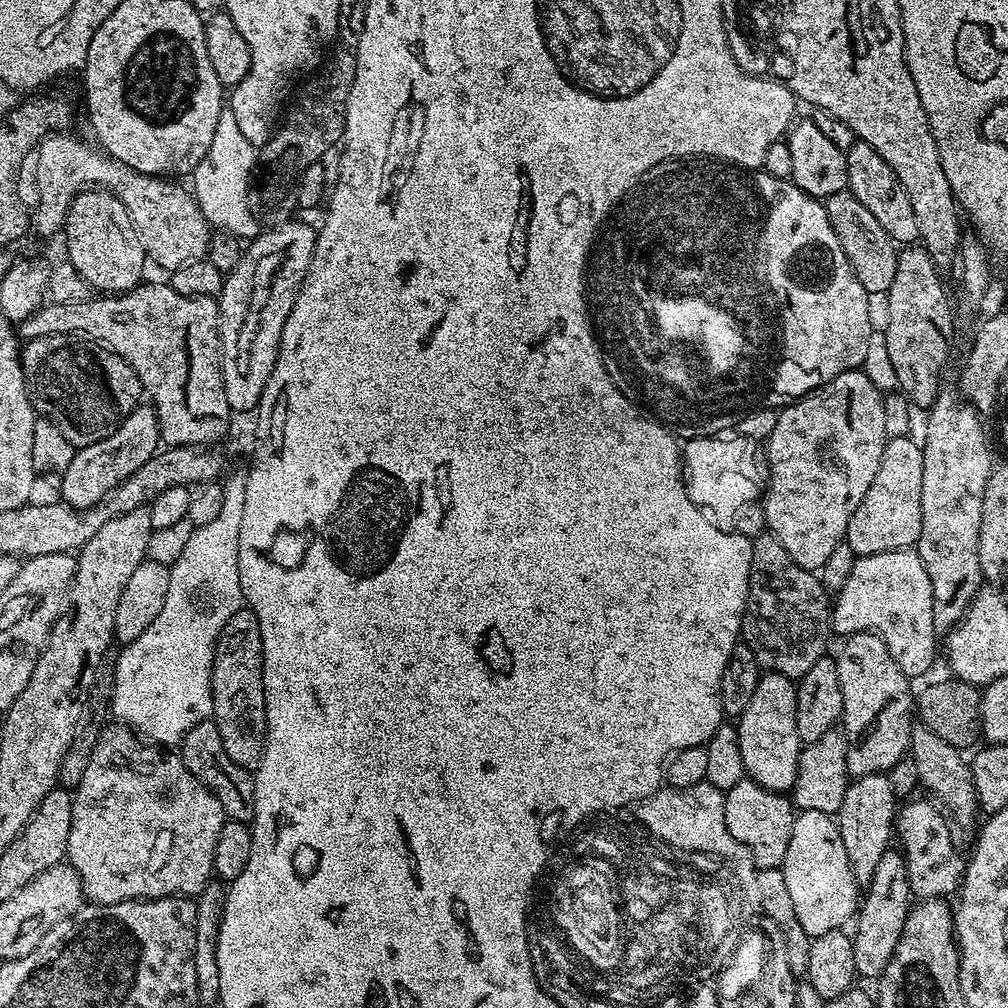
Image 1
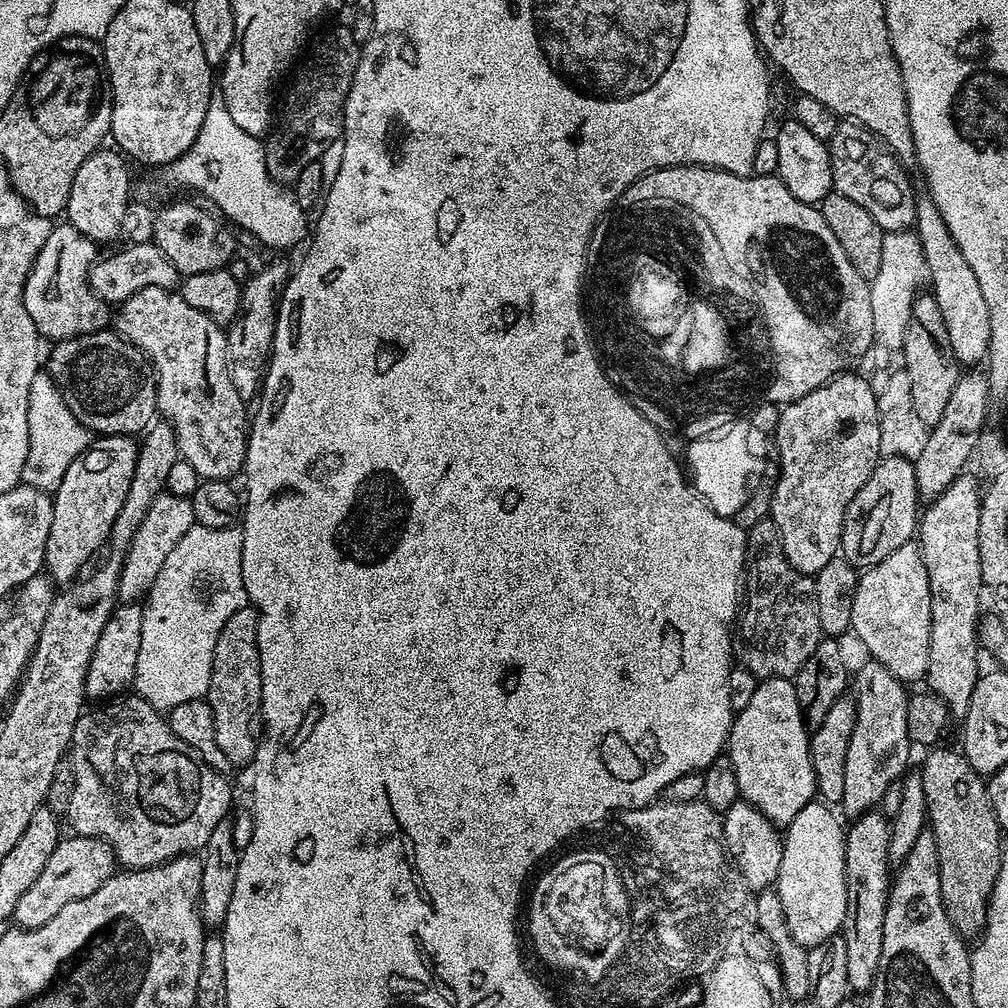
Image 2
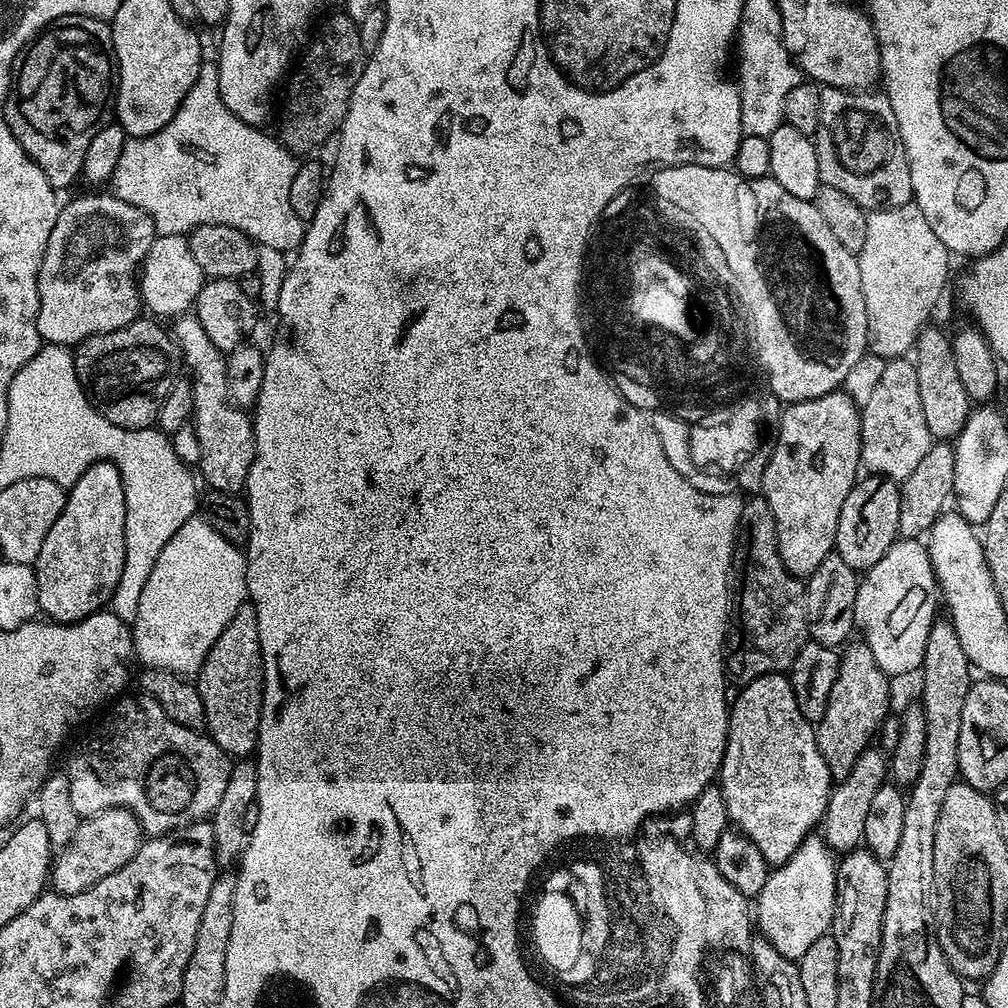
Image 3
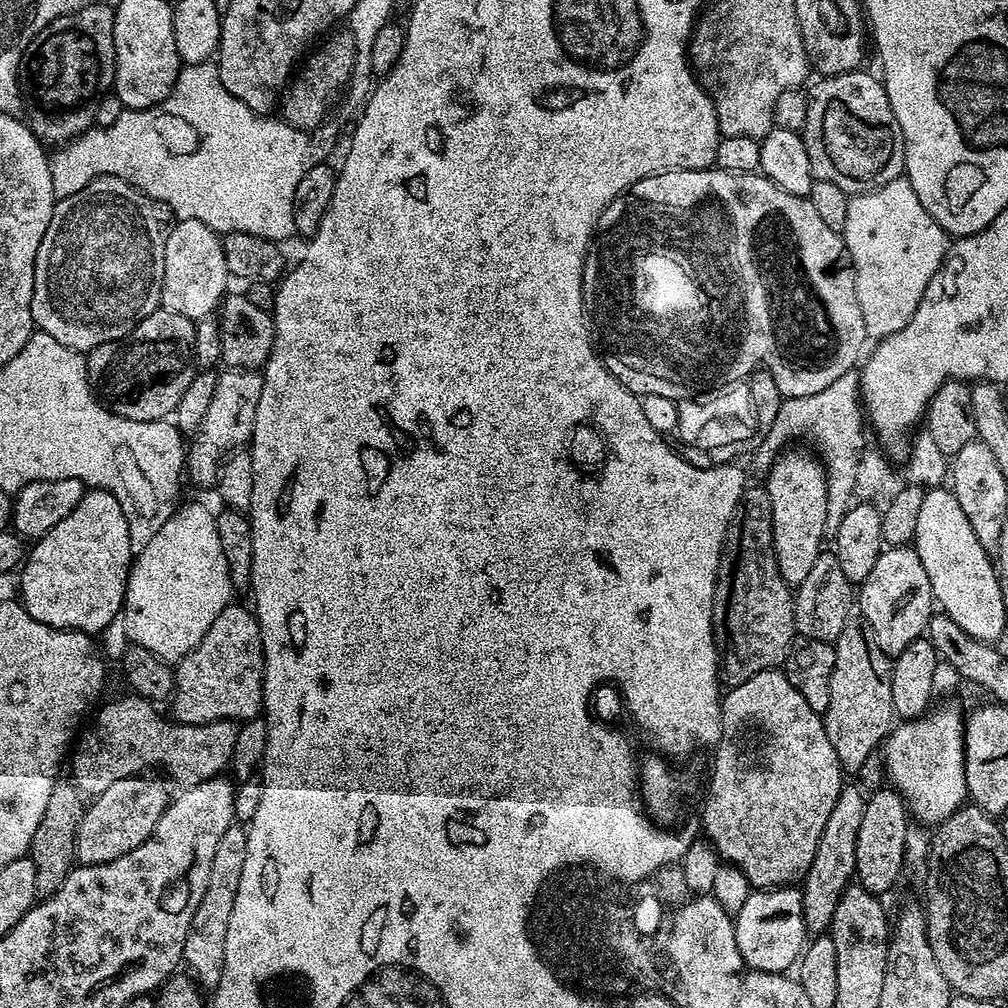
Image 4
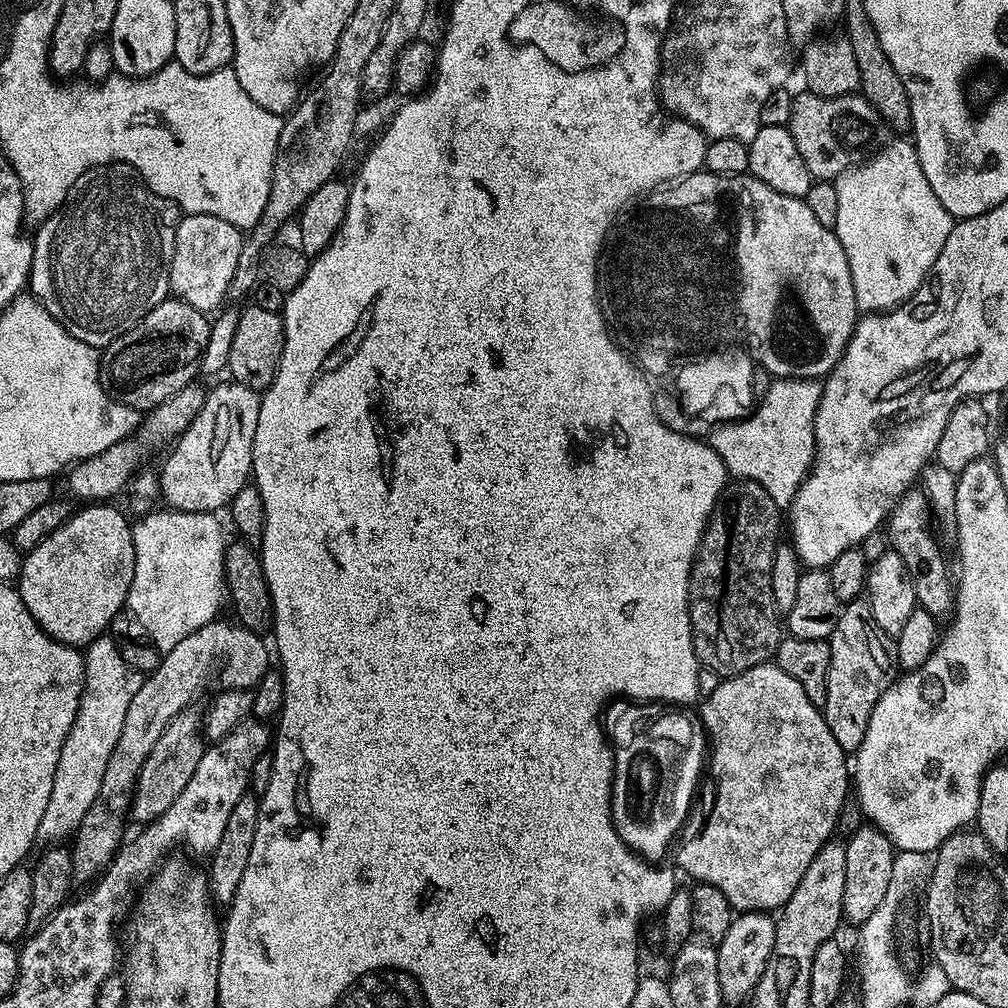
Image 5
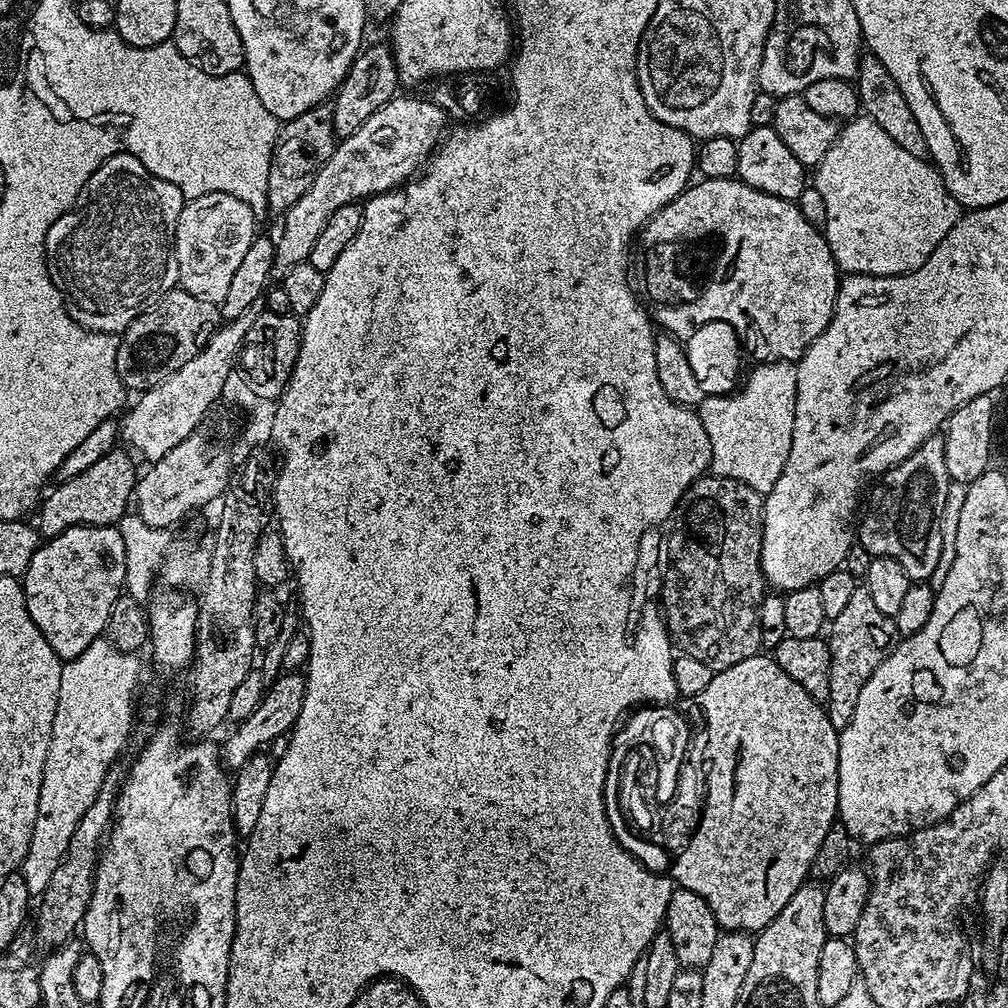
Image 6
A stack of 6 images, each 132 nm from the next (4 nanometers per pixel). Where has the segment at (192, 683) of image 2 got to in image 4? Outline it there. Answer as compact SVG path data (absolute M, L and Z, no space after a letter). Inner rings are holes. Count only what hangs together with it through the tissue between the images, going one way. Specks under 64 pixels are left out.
M186 504L177 507L175 514L166 522L166 526L162 526L162 530L158 530L158 534L154 534L154 538L150 538L150 542L146 542L146 546L135 553L132 566L128 570L128 585L126 586L124 607L122 609L122 619L126 626L126 634L129 641L142 646L146 650L150 650L150 654L154 654L159 660L167 660L169 662L179 662L186 654L194 651L198 646L198 642L202 642L206 630L210 630L214 618L218 618L218 614L222 614L225 606L233 603L234 600L234 596L232 596L234 595L234 589L231 584L222 544L219 541L216 516L213 510L211 512L204 504Z

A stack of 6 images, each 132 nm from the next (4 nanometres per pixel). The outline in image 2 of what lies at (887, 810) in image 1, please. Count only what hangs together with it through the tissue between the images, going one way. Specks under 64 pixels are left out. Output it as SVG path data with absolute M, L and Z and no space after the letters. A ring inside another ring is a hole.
M880 810L863 812L861 816L855 817L844 833L844 873L848 887L848 905L842 935L846 942L846 978L853 993L871 992L872 983L878 974L878 958L882 958L882 922L890 887L888 847L891 833L889 817Z

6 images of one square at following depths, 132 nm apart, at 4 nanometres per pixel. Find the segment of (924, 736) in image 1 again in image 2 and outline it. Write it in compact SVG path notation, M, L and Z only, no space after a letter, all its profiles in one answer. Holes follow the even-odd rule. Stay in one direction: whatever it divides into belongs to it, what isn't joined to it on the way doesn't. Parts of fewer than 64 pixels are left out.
M940 747L928 752L933 751L918 771L926 790L928 824L938 842L942 902L956 933L976 938L988 924L988 903L1000 869L1002 829L990 806L985 777L970 766L963 751Z

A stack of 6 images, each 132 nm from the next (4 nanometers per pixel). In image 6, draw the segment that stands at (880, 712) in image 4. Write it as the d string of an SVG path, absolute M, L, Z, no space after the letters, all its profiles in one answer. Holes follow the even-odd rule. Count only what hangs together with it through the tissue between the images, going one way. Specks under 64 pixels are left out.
M858 586L842 609L842 614L830 621L826 639L830 650L830 694L826 711L830 722L839 730L854 718L854 706L858 706L862 686L870 682L870 674L874 674L874 670L878 670L880 663L892 653L898 643L898 633L895 619L878 610L868 588Z

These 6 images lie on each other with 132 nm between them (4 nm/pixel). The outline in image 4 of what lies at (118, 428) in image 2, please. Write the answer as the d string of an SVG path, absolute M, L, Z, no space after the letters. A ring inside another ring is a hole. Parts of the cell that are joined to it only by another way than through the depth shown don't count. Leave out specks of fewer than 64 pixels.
M157 308L154 314L147 316L141 324L136 325L134 331L123 336L121 340L111 340L87 353L88 380L92 383L92 391L105 408L131 420L150 422L171 417L178 402L182 402L182 394L186 394L194 375L192 355L195 329L196 325L190 318L174 314L165 308Z

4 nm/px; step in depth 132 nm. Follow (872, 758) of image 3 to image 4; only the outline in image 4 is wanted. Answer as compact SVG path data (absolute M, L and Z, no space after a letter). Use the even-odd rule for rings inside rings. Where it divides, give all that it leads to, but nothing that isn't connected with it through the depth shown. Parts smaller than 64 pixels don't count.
M848 782L840 789L838 802L834 802L834 810L830 810L826 830L822 830L822 838L818 838L818 850L814 850L814 862L810 862L810 870L802 881L800 897L804 911L804 926L809 933L823 933L831 925L838 898L842 898L849 884L853 883L858 854L858 830L862 826L862 810L865 803L865 791L856 782Z

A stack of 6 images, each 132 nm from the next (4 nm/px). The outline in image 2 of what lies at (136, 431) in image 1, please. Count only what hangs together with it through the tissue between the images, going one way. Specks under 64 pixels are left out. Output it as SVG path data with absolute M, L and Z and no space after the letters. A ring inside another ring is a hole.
M100 436L93 439L84 452L70 462L66 474L62 474L62 482L54 493L54 522L50 522L50 538L46 538L44 555L47 575L57 585L71 584L107 545L114 518L118 518L126 494L130 494L137 447L137 441L130 436Z

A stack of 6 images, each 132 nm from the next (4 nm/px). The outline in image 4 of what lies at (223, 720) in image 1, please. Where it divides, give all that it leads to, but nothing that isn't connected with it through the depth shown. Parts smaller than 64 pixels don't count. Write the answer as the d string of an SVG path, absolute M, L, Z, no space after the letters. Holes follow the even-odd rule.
M239 602L227 604L214 618L210 630L198 642L190 654L186 654L175 665L176 686L170 697L171 719L178 724L209 724L215 720L243 722L254 720L261 715L264 707L264 647L260 637L260 624L251 611Z

